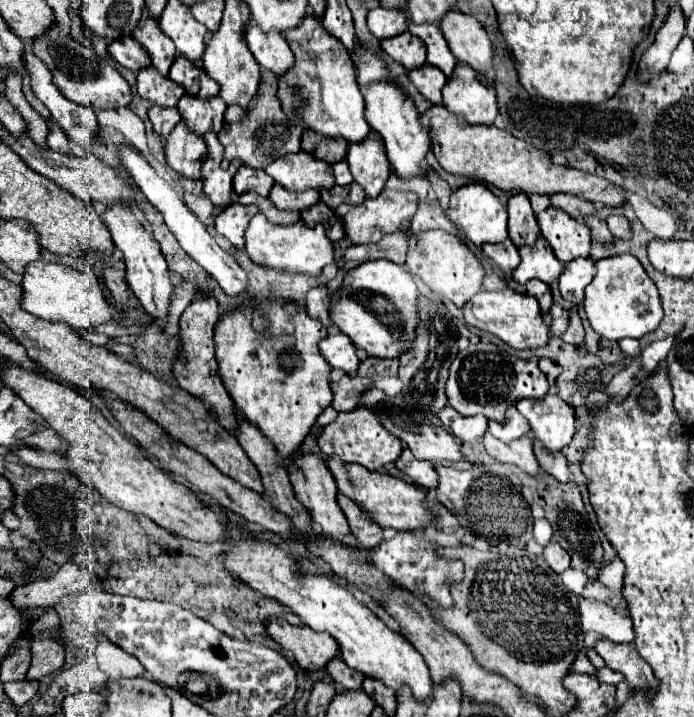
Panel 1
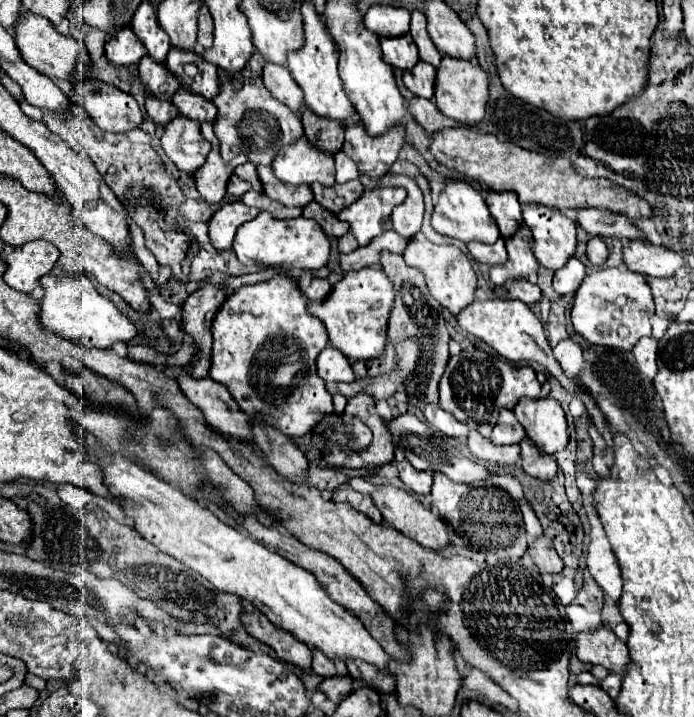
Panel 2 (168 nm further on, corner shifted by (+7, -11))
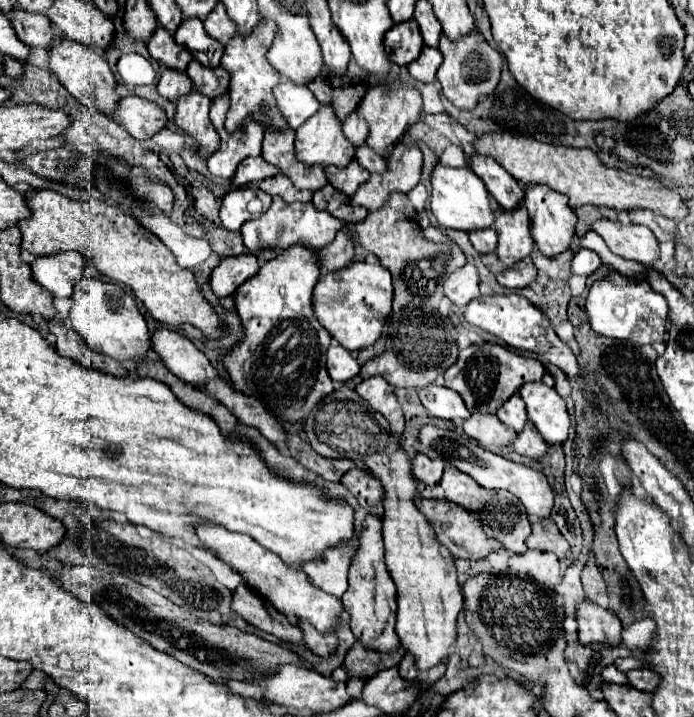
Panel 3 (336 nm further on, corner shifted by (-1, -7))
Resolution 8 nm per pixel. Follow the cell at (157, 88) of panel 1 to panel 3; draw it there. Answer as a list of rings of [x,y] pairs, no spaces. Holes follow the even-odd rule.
[[[160,26],[148,40],[148,52],[154,60],[174,70],[186,70],[188,62],[192,60],[192,54],[188,52],[188,48],[180,48],[174,36],[170,32],[164,32],[164,28]]]

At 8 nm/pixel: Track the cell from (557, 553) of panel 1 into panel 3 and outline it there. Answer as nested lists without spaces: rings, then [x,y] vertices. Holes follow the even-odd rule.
[[[544,518],[532,524],[532,534],[526,538],[526,546],[532,550],[554,552],[558,558],[564,558],[566,552],[570,550],[568,542],[560,534],[552,518]]]

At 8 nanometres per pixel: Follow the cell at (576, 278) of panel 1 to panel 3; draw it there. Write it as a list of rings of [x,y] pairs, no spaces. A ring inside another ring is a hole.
[[[578,250],[574,260],[572,260],[572,274],[582,274],[582,276],[590,276],[600,268],[602,260],[596,252],[592,250]]]

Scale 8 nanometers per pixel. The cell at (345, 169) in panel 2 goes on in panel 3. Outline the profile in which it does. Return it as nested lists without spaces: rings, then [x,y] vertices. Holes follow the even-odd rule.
[[[352,112],[352,116],[348,116],[348,120],[344,120],[344,134],[350,142],[354,142],[354,146],[360,146],[366,136],[368,136],[368,124],[366,120],[356,112]]]

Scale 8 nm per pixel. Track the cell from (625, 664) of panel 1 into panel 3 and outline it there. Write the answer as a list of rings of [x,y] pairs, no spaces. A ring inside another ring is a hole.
[[[594,602],[576,604],[576,620],[578,620],[578,638],[582,644],[604,642],[618,644],[620,642],[620,620],[606,608],[600,608]]]

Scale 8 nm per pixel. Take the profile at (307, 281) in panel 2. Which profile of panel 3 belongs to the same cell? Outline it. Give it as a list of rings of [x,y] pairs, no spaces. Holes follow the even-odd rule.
[[[344,224],[342,230],[336,234],[332,244],[326,244],[320,252],[320,264],[324,272],[342,270],[352,262],[354,256],[354,238],[350,228]]]

